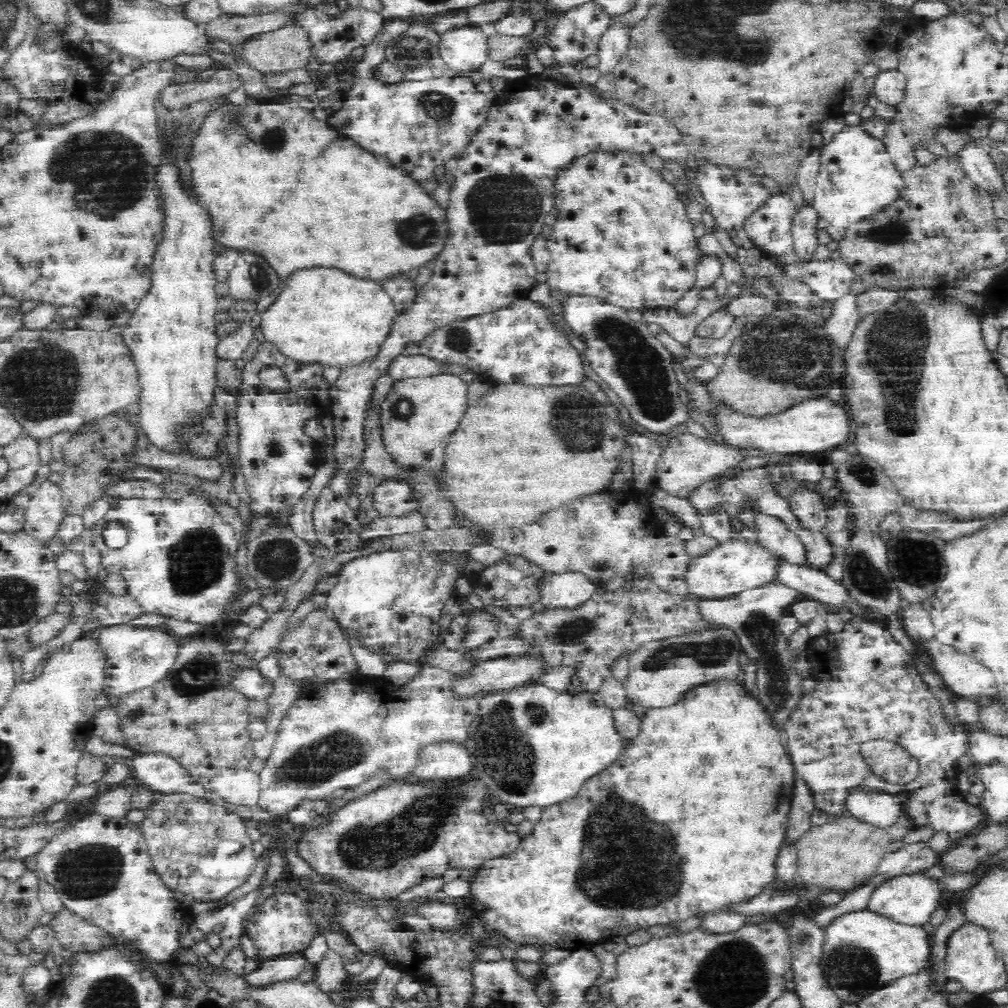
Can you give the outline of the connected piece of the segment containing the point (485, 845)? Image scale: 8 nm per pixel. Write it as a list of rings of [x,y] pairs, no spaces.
[[[465,776],[450,779],[449,781],[421,781],[413,778],[409,780],[394,779],[386,785],[376,788],[369,794],[360,795],[330,816],[330,819],[324,825],[307,831],[297,843],[299,856],[303,858],[302,860],[306,860],[312,869],[324,875],[326,880],[338,878],[340,881],[344,881],[349,886],[354,887],[356,891],[370,896],[370,898],[377,898],[383,902],[392,904],[396,900],[396,896],[400,896],[402,892],[406,892],[406,890],[410,890],[410,888],[414,888],[418,884],[424,884],[428,880],[440,878],[450,868],[480,870],[484,866],[484,863],[487,863],[489,860],[508,856],[519,847],[522,840],[520,836],[507,832],[504,824],[495,825],[494,822],[489,822],[488,818],[484,816],[484,808],[488,807],[488,804],[486,804],[488,790],[489,788],[486,786],[486,783],[480,777],[467,778]]]

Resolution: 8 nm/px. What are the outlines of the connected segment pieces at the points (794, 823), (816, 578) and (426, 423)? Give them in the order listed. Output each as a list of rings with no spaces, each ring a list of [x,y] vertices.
[[[795,772],[794,786],[792,787],[792,802],[789,825],[786,831],[786,842],[797,841],[804,832],[808,832],[808,829],[812,828],[810,814],[817,808],[812,789],[803,778],[797,776],[797,772]]]
[[[806,562],[802,564],[782,563],[777,578],[792,583],[792,586],[798,587],[799,592],[805,594],[808,599],[822,602],[834,613],[838,613],[838,610],[840,612],[850,610],[853,618],[864,619],[866,623],[888,631],[886,623],[888,615],[860,604],[844,585]]]
[[[436,372],[432,376],[414,376],[393,381],[388,394],[381,402],[381,423],[387,452],[399,462],[424,461],[431,450],[445,442],[459,427],[459,422],[466,412],[468,402],[468,384],[458,375],[447,372]]]

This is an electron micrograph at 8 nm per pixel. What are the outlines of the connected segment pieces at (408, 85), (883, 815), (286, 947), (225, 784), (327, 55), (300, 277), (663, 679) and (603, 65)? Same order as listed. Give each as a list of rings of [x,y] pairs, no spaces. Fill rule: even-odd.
[[[362,59],[358,62],[355,74],[359,76],[359,81],[345,94],[342,107],[329,114],[327,123],[343,138],[354,141],[370,152],[385,156],[391,164],[401,166],[412,178],[424,182],[439,173],[445,165],[450,165],[451,161],[466,148],[473,134],[476,134],[477,128],[484,124],[488,111],[495,103],[495,92],[478,92],[472,77],[454,74],[425,81],[402,80],[394,84],[384,84],[370,77],[372,68],[380,62],[384,60]]]
[[[852,786],[847,791],[844,813],[864,822],[887,828],[898,816],[902,806],[890,794],[880,793],[868,786]]]
[[[274,893],[268,897],[256,912],[251,923],[244,932],[254,943],[254,948],[265,960],[270,959],[282,952],[306,950],[306,947],[317,934],[319,926],[309,916],[304,902],[304,894],[299,897],[292,893]]]
[[[218,768],[210,776],[210,790],[226,805],[257,805],[258,775],[246,768]]]
[[[352,3],[345,13],[339,12],[337,17],[330,17],[322,11],[323,4],[314,5],[298,20],[299,24],[308,29],[313,44],[313,56],[319,57],[322,63],[336,64],[343,60],[354,48],[368,46],[385,25],[380,13],[367,11],[357,4],[355,4],[355,8],[351,7]]]
[[[306,268],[292,272],[259,324],[265,340],[304,364],[346,368],[376,356],[397,316],[392,297],[381,282],[358,280],[338,268]]]
[[[703,620],[703,629],[676,638],[653,640],[636,649],[629,660],[627,681],[624,683],[630,705],[647,709],[669,707],[692,690],[712,682],[735,682],[742,664],[741,642],[736,632],[725,624]]]
[[[612,23],[598,36],[596,54],[593,55],[590,63],[594,64],[600,77],[612,74],[615,66],[620,62],[628,46],[629,30],[630,26]]]

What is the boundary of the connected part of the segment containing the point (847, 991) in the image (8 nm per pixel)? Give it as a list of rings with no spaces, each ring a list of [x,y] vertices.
[[[871,910],[849,912],[836,917],[827,927],[828,940],[824,947],[822,968],[832,990],[846,1002],[858,1002],[861,997],[882,988],[887,982],[915,975],[929,966],[931,956],[931,936],[921,926],[898,924],[887,916],[876,914]]]

